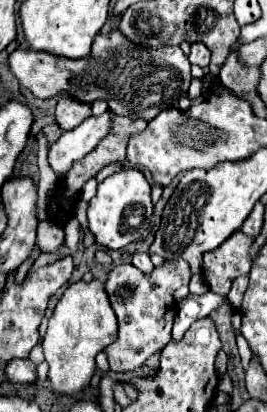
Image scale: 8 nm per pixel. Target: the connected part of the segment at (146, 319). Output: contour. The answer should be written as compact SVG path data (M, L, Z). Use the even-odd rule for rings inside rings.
M183 259L165 261L161 267L155 267L149 275L143 275L133 265L117 265L113 271L109 271L105 289L119 321L117 339L109 347L105 347L113 373L125 373L141 367L147 357L161 351L171 341L171 327L177 315L173 291L181 285L187 285L189 277L191 269L189 263Z

